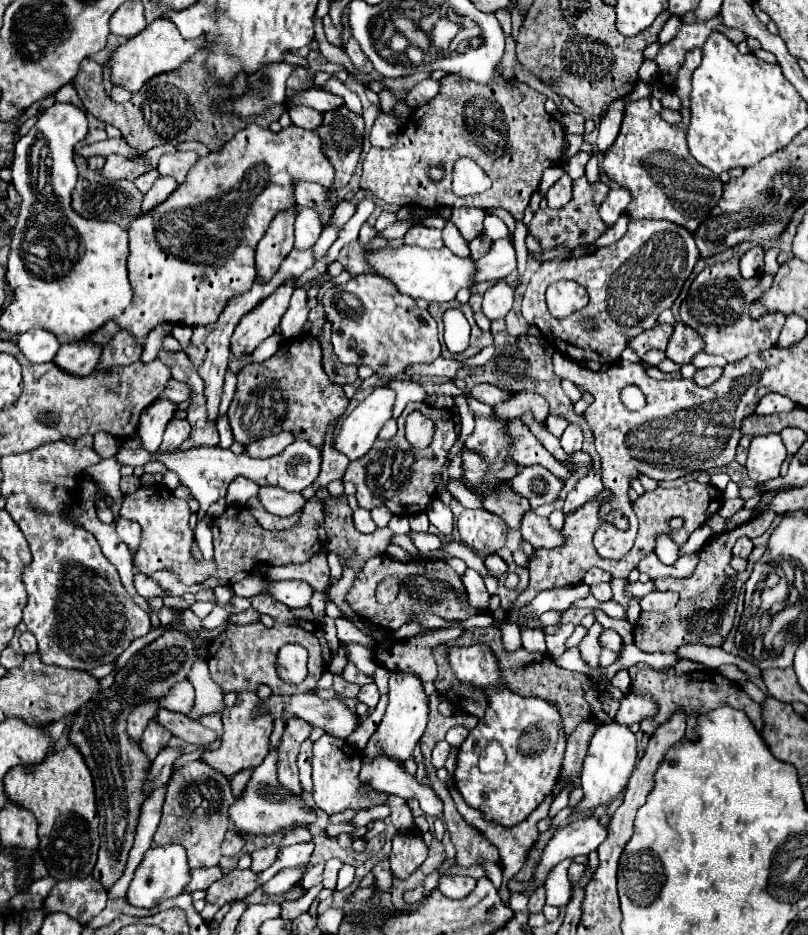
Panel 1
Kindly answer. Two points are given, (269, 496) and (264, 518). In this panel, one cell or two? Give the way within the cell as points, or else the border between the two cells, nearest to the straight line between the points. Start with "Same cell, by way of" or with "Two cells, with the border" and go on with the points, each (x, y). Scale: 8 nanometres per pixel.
Two cells, with the border (256, 497), (268, 512), (276, 516), (290, 517), (303, 509)

